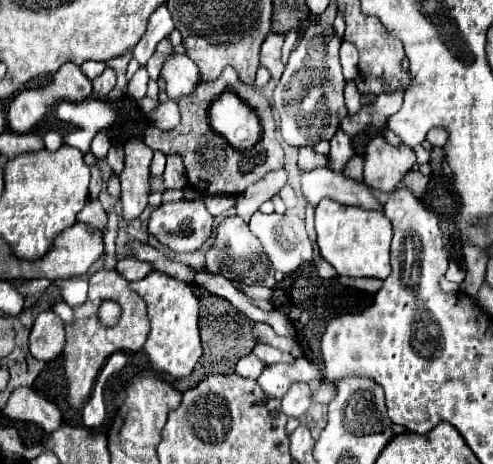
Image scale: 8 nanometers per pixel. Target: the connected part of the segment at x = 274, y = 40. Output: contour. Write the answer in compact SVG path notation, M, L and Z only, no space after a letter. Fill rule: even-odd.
M267 34L267 38L263 40L263 46L259 50L259 58L261 58L261 66L265 66L271 72L271 78L277 82L283 74L285 64L281 62L281 46L283 46L283 38L285 34Z

